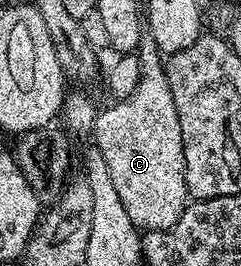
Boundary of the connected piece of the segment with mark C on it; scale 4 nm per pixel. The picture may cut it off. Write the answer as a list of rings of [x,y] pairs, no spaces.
[[[149,36],[142,37],[135,53],[141,65],[139,85],[131,96],[114,101],[114,106],[106,110],[104,107],[98,113],[93,119],[92,134],[97,141],[94,142],[96,150],[103,152],[105,167],[111,172],[113,190],[119,192],[119,204],[126,210],[130,223],[142,231],[170,230],[181,219],[191,201],[185,179],[183,132],[179,132],[179,112],[175,112],[175,99],[171,97],[171,84],[167,84],[165,62],[155,40]]]

